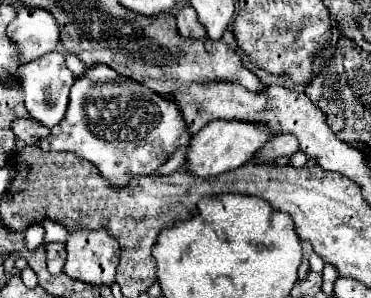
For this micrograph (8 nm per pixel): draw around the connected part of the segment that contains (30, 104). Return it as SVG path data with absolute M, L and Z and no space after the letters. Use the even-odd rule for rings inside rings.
M52 51L48 55L42 55L40 59L34 59L32 63L26 63L18 69L18 81L24 87L26 93L26 109L32 119L40 121L46 127L56 127L68 109L68 95L70 87L76 81L72 71L64 63L64 55L60 51Z

